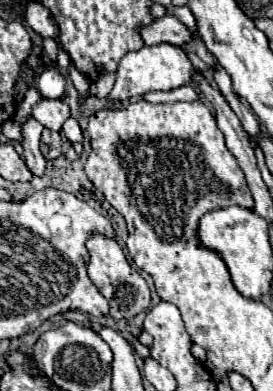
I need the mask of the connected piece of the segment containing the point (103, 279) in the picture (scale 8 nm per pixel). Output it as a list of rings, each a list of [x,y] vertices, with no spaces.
[[[92,234],[88,240],[86,240],[86,248],[88,248],[88,254],[90,254],[90,260],[88,260],[88,276],[92,280],[92,284],[98,288],[98,292],[108,300],[110,304],[110,316],[120,320],[120,318],[132,318],[136,316],[138,312],[146,310],[150,306],[150,288],[146,284],[146,280],[142,278],[140,272],[136,272],[122,248],[118,246],[118,242],[114,238],[108,238],[108,236],[102,236],[102,234]]]

